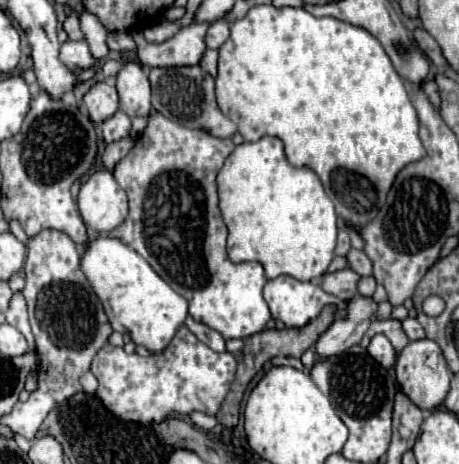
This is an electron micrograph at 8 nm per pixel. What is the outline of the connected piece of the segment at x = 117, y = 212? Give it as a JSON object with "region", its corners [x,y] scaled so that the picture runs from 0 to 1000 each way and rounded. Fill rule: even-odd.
{"region":[[[216,366],[181,392],[172,409],[172,453],[194,491],[237,500],[277,466],[277,418],[242,371]]]}

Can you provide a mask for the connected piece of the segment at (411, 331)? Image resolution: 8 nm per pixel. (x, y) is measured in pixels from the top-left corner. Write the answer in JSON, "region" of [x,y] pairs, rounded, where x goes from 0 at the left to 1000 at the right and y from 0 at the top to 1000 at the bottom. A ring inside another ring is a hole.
{"region":[[[882,685],[874,694],[874,703],[878,703],[878,716],[887,720],[891,733],[913,733],[913,728],[926,724],[926,711],[917,707],[917,698],[904,685]]]}

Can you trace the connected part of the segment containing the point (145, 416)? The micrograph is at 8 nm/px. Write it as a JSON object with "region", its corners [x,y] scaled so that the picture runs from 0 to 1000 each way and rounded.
{"region":[[[407,703],[390,707],[390,720],[355,763],[272,763],[268,750],[229,741],[198,780],[198,802],[216,819],[211,853],[233,884],[264,897],[264,905],[307,914],[351,909],[364,892],[399,897],[420,884],[473,892],[512,815],[512,797],[516,776],[508,763],[464,759],[455,746],[434,737]]]}

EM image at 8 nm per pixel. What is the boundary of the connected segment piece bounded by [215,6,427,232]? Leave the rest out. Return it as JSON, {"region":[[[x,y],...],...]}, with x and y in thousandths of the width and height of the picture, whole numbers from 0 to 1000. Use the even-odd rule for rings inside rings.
{"region":[[[551,13],[503,56],[503,78],[477,103],[473,224],[503,254],[538,306],[603,293],[621,310],[625,345],[647,362],[678,362],[725,431],[734,466],[782,500],[834,448],[869,366],[917,345],[930,328],[913,297],[913,254],[834,99],[791,60],[734,39],[686,39],[660,17]]]}

